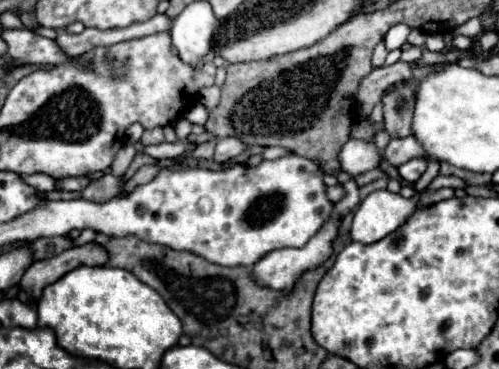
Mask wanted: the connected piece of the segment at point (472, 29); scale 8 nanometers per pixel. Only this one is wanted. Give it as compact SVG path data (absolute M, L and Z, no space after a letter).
M471 18L469 22L465 22L465 24L457 26L457 28L453 28L449 34L451 34L451 38L455 38L455 36L459 36L459 34L465 34L465 36L477 36L479 32L481 32L481 20Z

